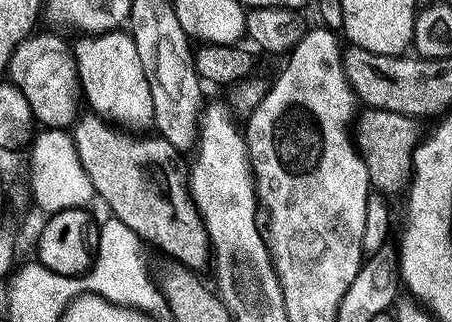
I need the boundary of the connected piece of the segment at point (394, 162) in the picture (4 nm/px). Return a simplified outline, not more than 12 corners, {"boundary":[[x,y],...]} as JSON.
{"boundary":[[364,109],[353,141],[372,187],[406,191],[420,123]]}

